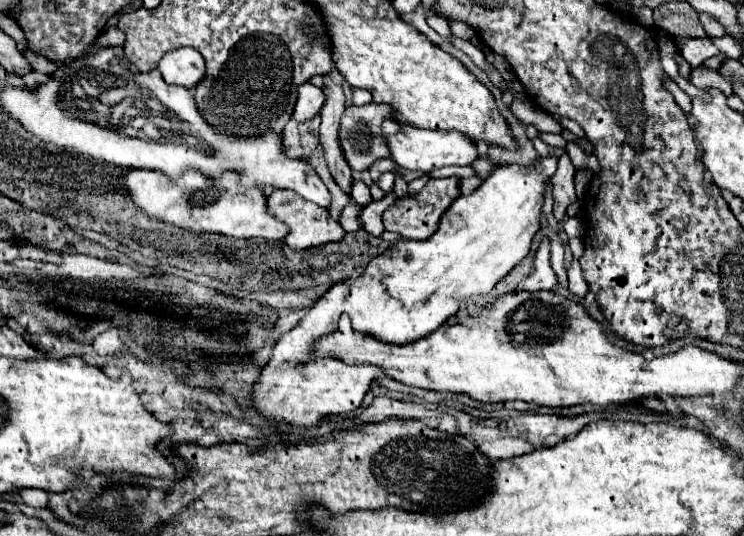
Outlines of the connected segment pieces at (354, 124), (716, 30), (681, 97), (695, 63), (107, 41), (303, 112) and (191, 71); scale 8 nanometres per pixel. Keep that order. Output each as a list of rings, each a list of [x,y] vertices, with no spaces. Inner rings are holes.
[[[374,102],[346,108],[340,124],[340,144],[352,170],[368,170],[378,158],[388,158],[380,126],[390,116],[390,106]]]
[[[700,14],[700,24],[704,26],[704,30],[706,30],[706,34],[710,38],[720,38],[720,36],[728,34],[726,28],[720,22],[716,22],[712,16],[708,16],[708,14]]]
[[[662,78],[662,84],[664,84],[664,88],[674,96],[674,100],[678,102],[678,106],[680,106],[684,112],[688,112],[688,110],[692,108],[690,96],[688,96],[686,92],[682,92],[682,90],[676,86],[676,82],[672,82],[672,80],[668,80],[668,78]]]
[[[676,38],[676,44],[692,70],[698,68],[706,58],[720,54],[708,38]]]
[[[112,26],[112,32],[102,32],[98,36],[96,46],[124,46],[124,32]]]
[[[306,82],[298,88],[298,100],[296,100],[292,118],[298,120],[298,122],[306,122],[306,120],[314,118],[320,112],[322,104],[324,104],[322,88],[316,88],[314,84]]]
[[[176,48],[162,56],[158,70],[166,84],[194,88],[204,76],[204,60],[194,48]]]

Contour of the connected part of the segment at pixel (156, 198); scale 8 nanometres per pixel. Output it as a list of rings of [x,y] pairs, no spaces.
[[[124,170],[124,192],[130,200],[142,208],[150,218],[156,218],[170,226],[180,226],[192,232],[216,232],[234,238],[266,238],[282,240],[288,228],[276,218],[266,214],[266,196],[260,188],[244,190],[238,184],[236,172],[226,172],[220,182],[206,182],[202,174],[188,172],[180,182],[172,182],[166,174],[150,170]]]

